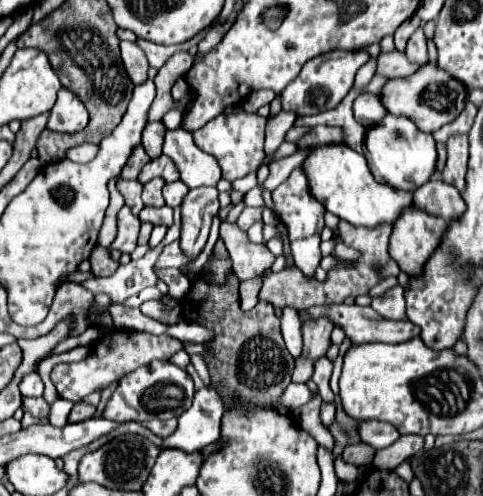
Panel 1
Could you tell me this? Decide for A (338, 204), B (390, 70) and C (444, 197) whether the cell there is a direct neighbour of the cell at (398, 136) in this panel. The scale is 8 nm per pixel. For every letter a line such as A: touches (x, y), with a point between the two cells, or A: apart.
A: touches (382, 182)
B: apart
C: touches (425, 183)

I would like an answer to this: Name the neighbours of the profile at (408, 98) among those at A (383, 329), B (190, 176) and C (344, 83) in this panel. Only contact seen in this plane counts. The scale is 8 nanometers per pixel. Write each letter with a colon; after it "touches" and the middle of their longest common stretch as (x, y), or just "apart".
A: apart
B: apart
C: apart

